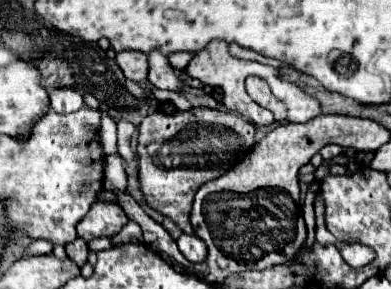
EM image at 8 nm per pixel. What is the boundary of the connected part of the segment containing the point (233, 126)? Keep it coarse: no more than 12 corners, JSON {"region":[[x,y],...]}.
{"region":[[213,109],[151,113],[137,171],[183,233],[203,183],[247,155],[255,127]]}

